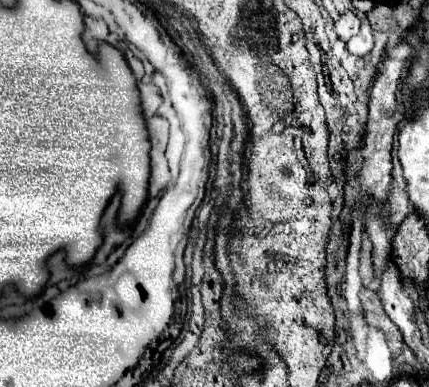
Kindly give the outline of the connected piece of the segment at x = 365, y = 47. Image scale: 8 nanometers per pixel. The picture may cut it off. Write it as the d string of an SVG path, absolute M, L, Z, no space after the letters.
M368 18L362 20L360 32L358 32L356 36L352 36L352 38L346 42L346 46L348 46L348 50L350 50L352 54L356 54L356 56L364 56L364 54L368 54L368 52L372 50L372 46L374 46L374 36L372 36L372 28L370 28Z

